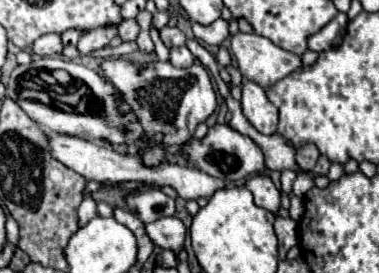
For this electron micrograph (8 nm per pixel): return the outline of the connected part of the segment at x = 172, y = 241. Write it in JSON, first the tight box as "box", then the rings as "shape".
{"box":[146,216,186,252],"shape":[[[170,216],[170,218],[158,218],[158,222],[148,222],[146,234],[158,248],[170,248],[178,252],[184,244],[186,228],[178,218]]]}

